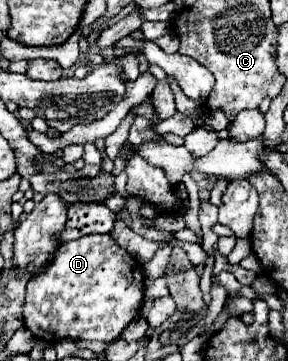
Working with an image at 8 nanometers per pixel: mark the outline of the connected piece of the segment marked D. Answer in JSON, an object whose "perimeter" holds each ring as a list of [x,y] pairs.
{"perimeter":[[[86,235],[62,243],[50,267],[30,277],[26,285],[24,325],[36,339],[48,343],[62,339],[110,343],[138,317],[142,297],[142,265],[110,235]]]}

